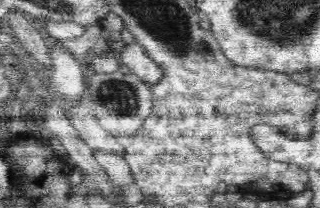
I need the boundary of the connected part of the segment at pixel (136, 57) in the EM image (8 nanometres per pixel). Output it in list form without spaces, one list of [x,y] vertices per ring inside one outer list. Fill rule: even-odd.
[[[138,43],[127,44],[118,54],[121,62],[126,64],[132,72],[150,86],[160,82],[165,76],[165,71],[146,54]]]

